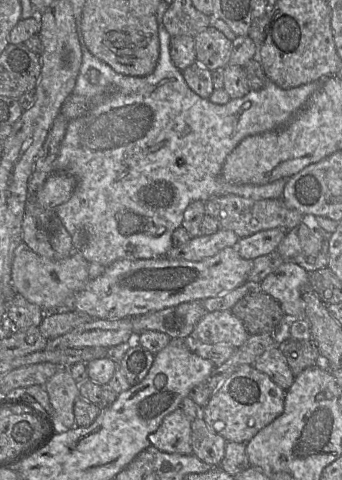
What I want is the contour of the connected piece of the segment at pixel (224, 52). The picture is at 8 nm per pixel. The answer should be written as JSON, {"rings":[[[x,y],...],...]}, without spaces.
{"rings":[[[208,27],[194,37],[196,63],[210,71],[229,64],[232,42],[214,27]]]}

